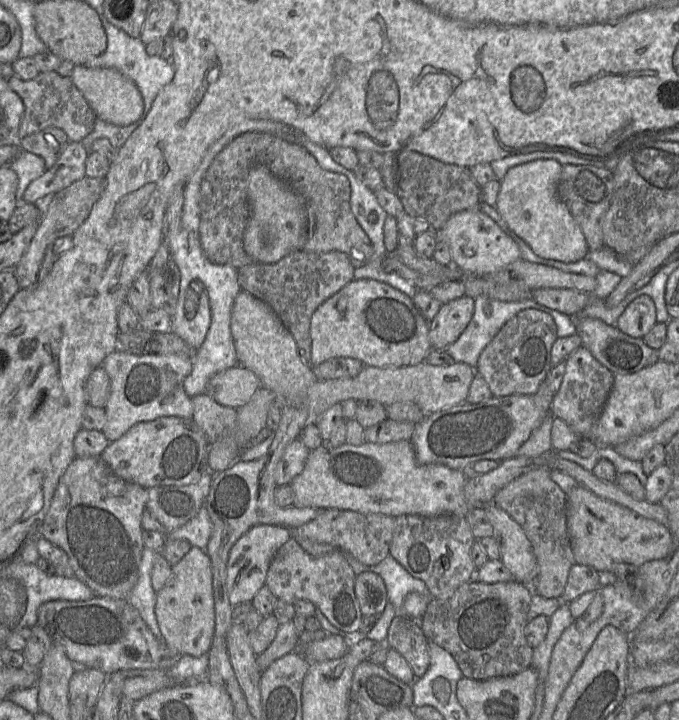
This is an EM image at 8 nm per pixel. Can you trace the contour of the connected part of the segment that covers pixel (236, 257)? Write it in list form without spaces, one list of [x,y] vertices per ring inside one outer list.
[[[252,135],[239,137],[223,148],[201,181],[199,238],[203,253],[210,262],[236,269],[254,262],[243,248],[243,235],[250,217],[248,175],[255,163],[266,165],[274,176],[304,200],[308,215],[308,239],[303,251],[339,251],[347,255],[354,268],[370,261],[373,247],[350,209],[351,188],[348,179],[320,167],[316,159],[301,146],[268,135]]]

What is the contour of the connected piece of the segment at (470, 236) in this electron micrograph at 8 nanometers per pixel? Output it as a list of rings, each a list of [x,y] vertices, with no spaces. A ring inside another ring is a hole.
[[[479,208],[464,210],[451,216],[440,231],[440,236],[449,245],[452,263],[474,276],[492,274],[521,258],[517,243]]]

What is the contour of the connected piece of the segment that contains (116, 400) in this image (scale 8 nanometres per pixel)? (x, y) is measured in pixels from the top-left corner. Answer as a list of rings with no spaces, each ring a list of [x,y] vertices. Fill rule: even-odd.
[[[116,349],[102,362],[102,367],[110,379],[110,394],[106,406],[106,423],[102,429],[109,442],[122,437],[132,426],[144,421],[152,421],[164,416],[174,416],[185,420],[192,420],[193,404],[191,398],[183,388],[184,379],[191,373],[193,359],[179,355],[135,355]]]

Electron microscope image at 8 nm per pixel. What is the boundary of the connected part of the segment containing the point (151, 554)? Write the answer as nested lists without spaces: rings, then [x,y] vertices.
[[[144,548],[139,568],[139,576],[136,585],[128,596],[130,604],[137,609],[150,631],[157,639],[162,639],[162,635],[157,623],[155,606],[157,593],[154,591],[151,582],[152,567],[154,559],[162,552],[156,552]]]

